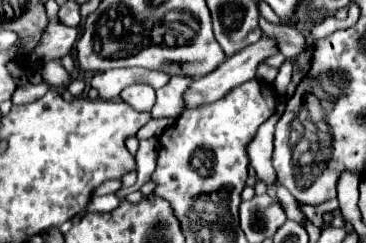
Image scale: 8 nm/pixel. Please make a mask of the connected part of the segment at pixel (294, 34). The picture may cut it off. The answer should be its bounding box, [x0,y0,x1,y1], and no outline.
[261,17,307,59]

